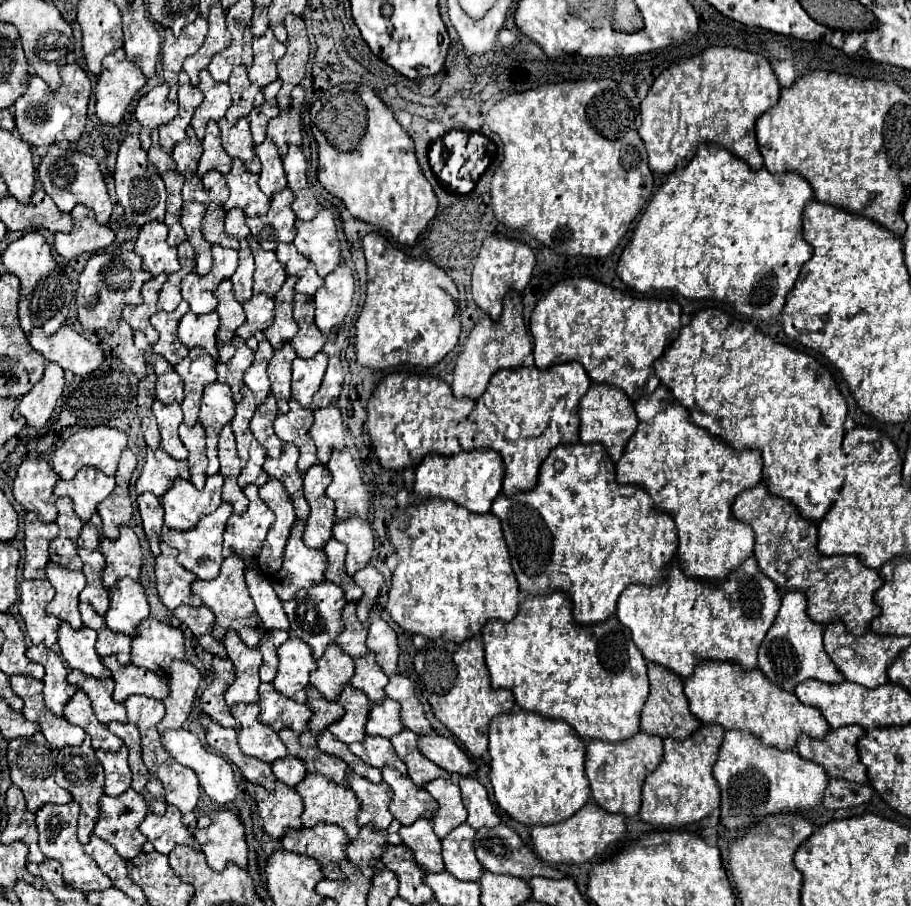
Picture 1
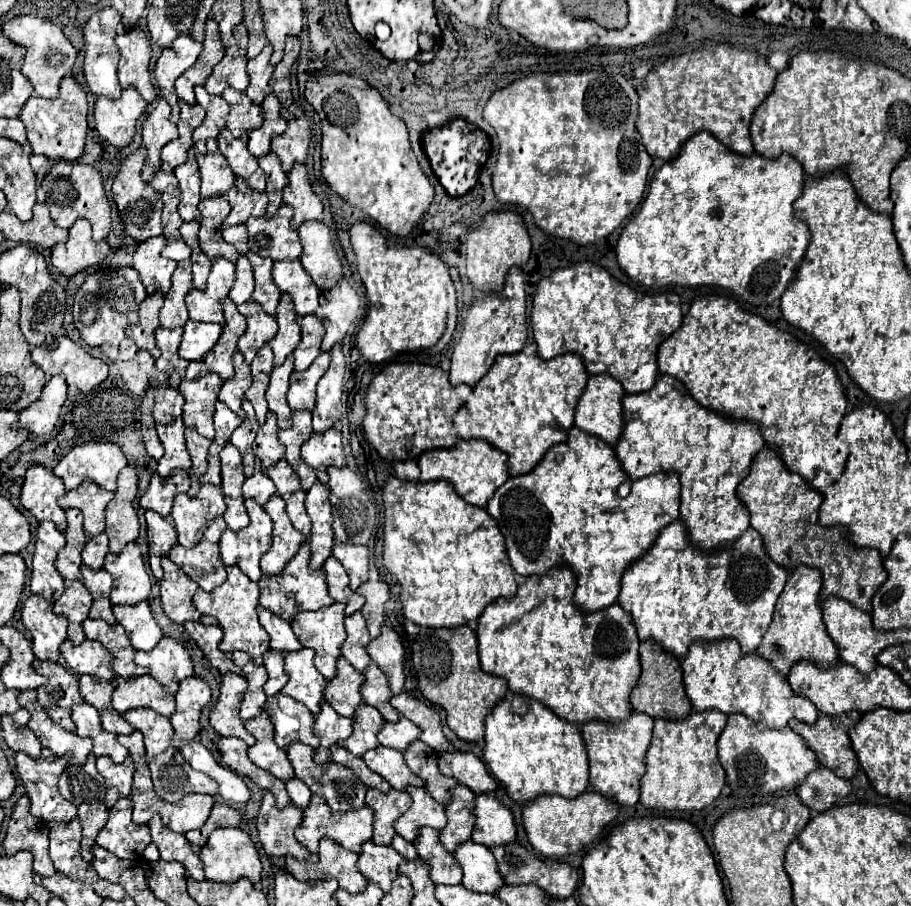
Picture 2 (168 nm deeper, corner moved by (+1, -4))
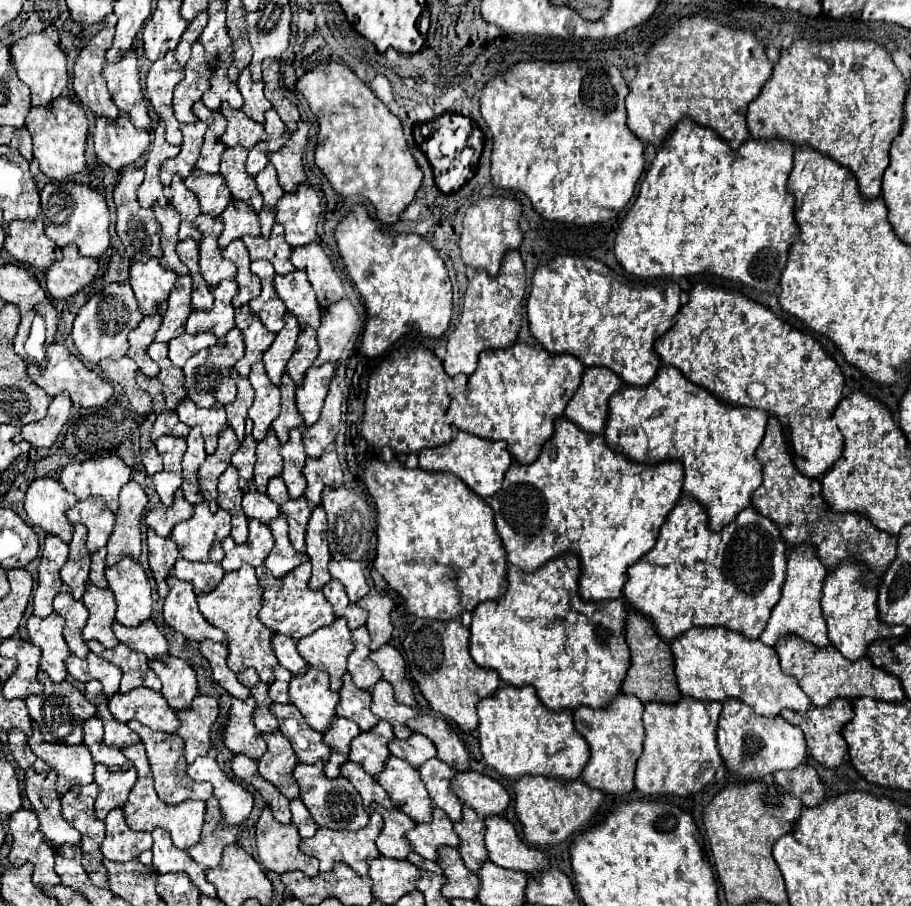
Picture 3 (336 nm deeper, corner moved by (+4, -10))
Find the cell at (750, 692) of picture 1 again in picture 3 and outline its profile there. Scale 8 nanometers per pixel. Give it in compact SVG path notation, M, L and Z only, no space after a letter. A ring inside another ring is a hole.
M692 627L672 641L672 653L678 689L688 697L718 703L740 699L750 705L754 713L764 717L778 717L782 709L804 713L812 707L808 695L780 669L778 653L758 639L750 641L744 635L722 627Z

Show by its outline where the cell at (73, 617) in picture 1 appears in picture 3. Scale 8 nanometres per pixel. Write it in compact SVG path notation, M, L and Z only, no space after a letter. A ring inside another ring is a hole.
M62 591L56 599L54 599L54 611L64 617L66 627L64 627L64 639L68 649L76 655L76 657L84 657L88 655L88 647L86 641L82 639L82 629L86 625L88 619L88 609L84 607L82 601L76 601L72 597L72 593Z

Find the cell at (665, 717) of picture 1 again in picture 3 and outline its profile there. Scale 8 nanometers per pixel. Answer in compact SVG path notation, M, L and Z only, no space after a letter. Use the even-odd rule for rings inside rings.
M628 609L628 619L626 619L626 643L632 651L632 665L628 669L628 675L622 683L622 691L626 695L638 697L642 703L656 701L656 703L678 703L682 693L678 691L676 677L674 677L674 655L670 645L658 637L654 631L654 625L642 617L640 613L632 613Z

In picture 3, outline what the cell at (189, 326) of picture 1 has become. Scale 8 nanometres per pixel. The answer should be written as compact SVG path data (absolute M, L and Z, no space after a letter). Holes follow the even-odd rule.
M196 333L196 335L180 335L170 343L170 361L176 367L182 367L192 355L196 355L202 349L208 349L212 345L216 345L216 337L212 337L212 333Z

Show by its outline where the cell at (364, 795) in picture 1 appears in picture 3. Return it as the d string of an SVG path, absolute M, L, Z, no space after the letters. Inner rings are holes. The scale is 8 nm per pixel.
M372 805L370 813L380 811L384 819L384 827L376 839L378 851L384 857L390 859L406 859L406 855L412 851L410 843L404 839L404 833L416 825L404 811L400 809L384 809L380 805Z

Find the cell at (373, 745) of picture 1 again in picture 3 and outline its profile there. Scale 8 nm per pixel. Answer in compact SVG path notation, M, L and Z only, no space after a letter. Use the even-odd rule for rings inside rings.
M388 757L380 775L374 777L390 795L396 809L402 809L414 821L430 821L432 799L420 779L420 773L406 761Z

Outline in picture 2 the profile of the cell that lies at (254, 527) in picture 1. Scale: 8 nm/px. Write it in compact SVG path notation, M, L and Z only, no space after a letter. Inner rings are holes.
M253 499L245 501L251 523L247 529L235 533L231 529L221 535L221 559L225 565L237 565L251 581L259 581L261 569L259 559L271 547L271 529L273 523L263 507L259 507Z

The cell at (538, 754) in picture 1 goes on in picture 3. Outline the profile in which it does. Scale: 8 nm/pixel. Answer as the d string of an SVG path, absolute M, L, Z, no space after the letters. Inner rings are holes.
M500 687L494 695L478 703L478 735L484 763L496 769L504 779L520 779L524 775L544 775L558 781L574 781L588 763L590 749L580 733L576 733L570 711L548 711L536 697L534 687Z

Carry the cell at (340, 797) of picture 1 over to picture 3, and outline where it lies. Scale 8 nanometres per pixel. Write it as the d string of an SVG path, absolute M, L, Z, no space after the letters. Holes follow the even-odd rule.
M372 813L368 825L364 829L358 829L358 831L334 831L334 829L318 827L318 831L316 831L314 837L308 837L308 839L302 839L300 841L300 851L304 855L316 857L320 861L320 871L330 871L334 861L344 861L358 875L366 875L366 871L368 871L366 859L378 855L378 849L376 849L376 843L374 841L376 841L380 829L382 829L382 817L380 817L380 813Z

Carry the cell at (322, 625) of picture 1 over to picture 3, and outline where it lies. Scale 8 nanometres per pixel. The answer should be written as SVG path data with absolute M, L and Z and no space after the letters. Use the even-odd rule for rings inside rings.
M336 617L332 625L302 637L298 641L298 651L308 665L318 667L330 675L332 691L340 691L342 675L346 673L346 659L352 653L350 629L346 627L344 617Z

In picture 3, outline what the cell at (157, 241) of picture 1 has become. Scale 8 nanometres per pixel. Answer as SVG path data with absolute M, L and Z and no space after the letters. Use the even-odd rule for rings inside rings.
M152 259L146 263L140 263L140 261L132 263L128 283L134 289L142 315L152 315L152 313L162 315L166 311L166 305L168 305L166 301L176 279L178 275L164 269L158 259Z

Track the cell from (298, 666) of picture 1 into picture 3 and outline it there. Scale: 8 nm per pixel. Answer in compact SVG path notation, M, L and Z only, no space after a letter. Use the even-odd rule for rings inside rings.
M310 669L308 673L300 673L300 677L292 677L290 681L290 703L298 707L298 711L304 715L304 719L308 721L308 725L320 733L324 733L328 729L328 725L334 721L336 711L334 707L338 705L338 693L334 693L328 685L328 675L320 669Z

